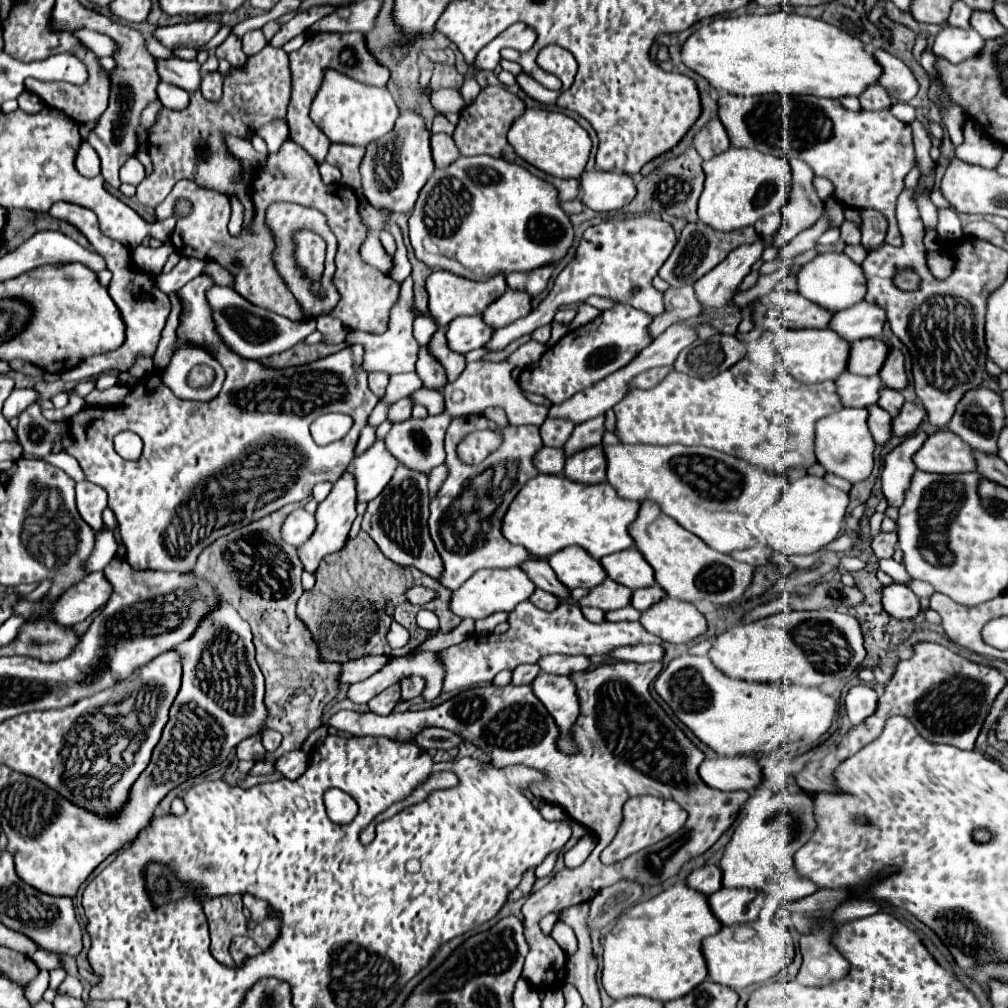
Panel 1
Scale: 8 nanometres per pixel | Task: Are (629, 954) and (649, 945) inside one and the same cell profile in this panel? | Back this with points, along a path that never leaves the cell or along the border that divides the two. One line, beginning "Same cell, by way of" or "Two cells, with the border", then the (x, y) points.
Same cell, by way of (642, 956)

